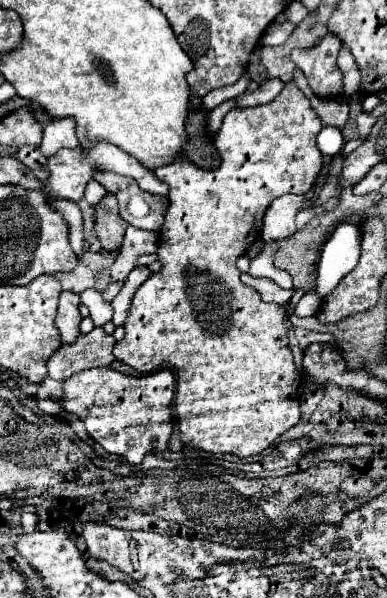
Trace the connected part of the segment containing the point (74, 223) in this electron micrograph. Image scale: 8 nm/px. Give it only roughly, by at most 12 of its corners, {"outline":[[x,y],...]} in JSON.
{"outline":[[49,198],[57,214],[69,222],[69,242],[83,254],[83,216],[74,202]]}

